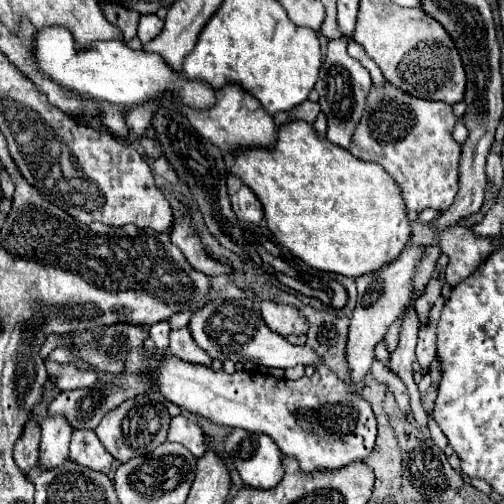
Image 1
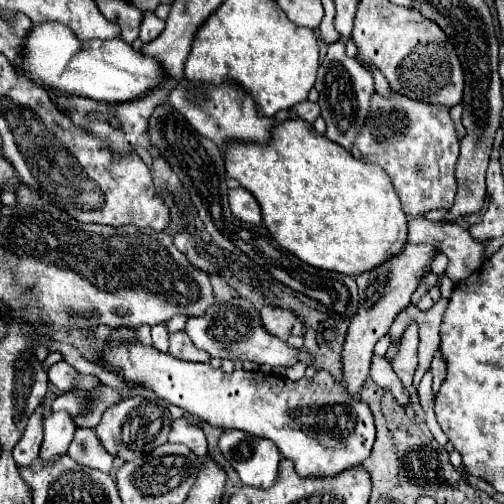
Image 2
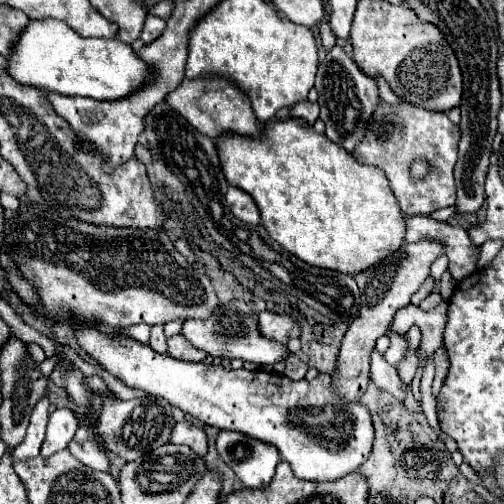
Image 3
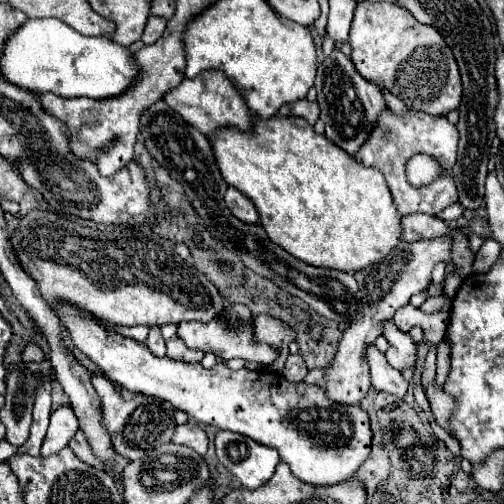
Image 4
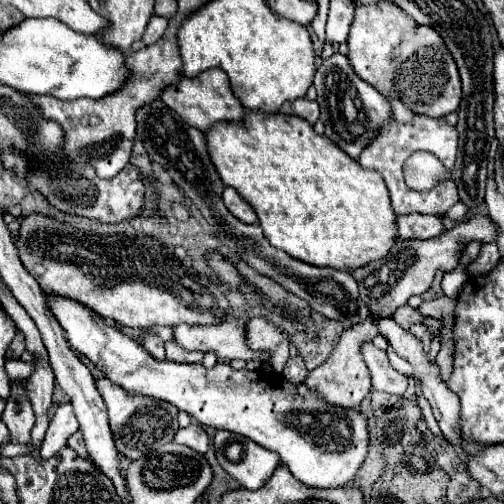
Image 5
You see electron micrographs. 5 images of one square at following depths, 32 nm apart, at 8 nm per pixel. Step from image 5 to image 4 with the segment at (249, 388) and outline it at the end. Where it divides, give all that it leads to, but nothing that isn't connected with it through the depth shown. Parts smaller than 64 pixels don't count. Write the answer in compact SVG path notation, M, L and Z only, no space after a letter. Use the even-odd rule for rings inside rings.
M58 304L56 314L60 322L68 328L72 342L78 350L82 350L106 376L120 386L124 386L130 392L142 392L160 400L170 402L176 410L186 412L196 422L220 428L220 430L232 430L240 432L260 444L270 444L278 450L280 458L290 466L292 474L308 484L336 484L340 480L348 480L356 474L356 470L362 466L362 462L370 454L372 444L372 430L370 430L370 418L368 412L360 406L348 406L340 402L332 402L324 388L318 384L306 384L306 382L290 382L282 374L268 372L268 370L230 370L226 364L216 364L212 368L204 368L202 364L186 364L172 360L168 356L158 358L154 356L144 344L124 338L118 332L102 326L96 318L92 318L86 312L78 312L76 306Z

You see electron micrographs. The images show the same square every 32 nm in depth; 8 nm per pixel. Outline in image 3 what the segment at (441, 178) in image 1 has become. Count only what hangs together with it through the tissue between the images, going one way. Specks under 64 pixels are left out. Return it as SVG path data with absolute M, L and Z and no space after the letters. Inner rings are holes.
M378 100L374 110L376 112L372 114L372 120L368 120L364 138L354 148L354 156L364 164L374 164L386 172L404 216L430 214L434 210L454 206L456 184L452 170L458 156L458 128L450 122L448 114L410 104L406 100L400 100L394 106ZM412 160L446 160L446 164L438 164L426 178L414 180L410 176Z

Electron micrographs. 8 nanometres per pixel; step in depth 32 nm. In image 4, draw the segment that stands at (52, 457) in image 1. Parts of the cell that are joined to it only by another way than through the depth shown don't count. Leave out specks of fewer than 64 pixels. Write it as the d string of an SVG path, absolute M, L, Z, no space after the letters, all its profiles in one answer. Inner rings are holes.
M60 406L50 414L50 426L42 444L42 456L50 456L68 446L78 430L78 418L70 406Z

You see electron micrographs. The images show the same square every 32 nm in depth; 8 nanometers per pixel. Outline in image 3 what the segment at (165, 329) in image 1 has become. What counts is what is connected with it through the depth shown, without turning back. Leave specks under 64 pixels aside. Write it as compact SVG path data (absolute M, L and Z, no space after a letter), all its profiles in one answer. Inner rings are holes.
M152 326L150 346L152 346L156 352L160 352L160 354L164 354L164 352L168 350L168 346L166 346L166 336L164 336L164 326Z

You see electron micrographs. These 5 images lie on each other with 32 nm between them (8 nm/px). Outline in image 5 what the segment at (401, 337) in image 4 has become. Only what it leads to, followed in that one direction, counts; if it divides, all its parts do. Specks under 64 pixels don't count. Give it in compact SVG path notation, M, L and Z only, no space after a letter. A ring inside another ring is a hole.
M392 318L388 320L380 320L380 334L388 340L388 360L392 364L394 370L402 372L402 374L408 374L412 378L416 378L420 382L420 390L422 394L426 396L426 400L430 402L432 406L432 412L434 412L434 418L438 422L438 426L442 428L442 432L446 434L446 438L452 442L452 444L458 444L462 448L462 440L460 440L460 430L458 430L458 398L456 394L448 392L448 386L446 382L440 380L440 374L438 374L438 366L430 364L428 362L428 354L424 352L422 348L422 342L416 340L408 330L402 330Z

